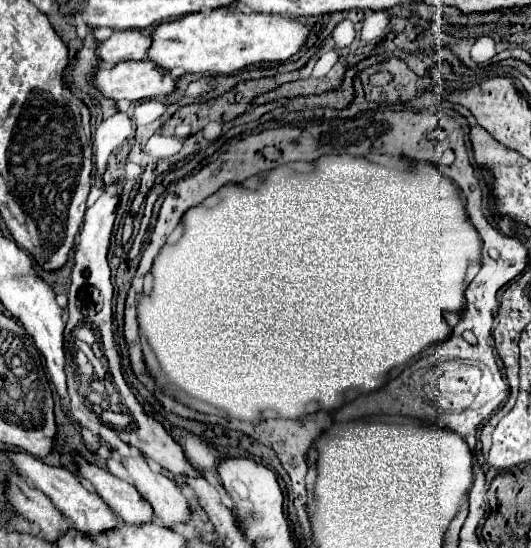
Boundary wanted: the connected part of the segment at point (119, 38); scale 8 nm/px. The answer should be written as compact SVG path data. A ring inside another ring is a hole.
M122 30L122 32L114 32L108 40L98 42L96 56L110 66L124 60L144 60L148 52L148 44L152 44L150 34L142 30Z

